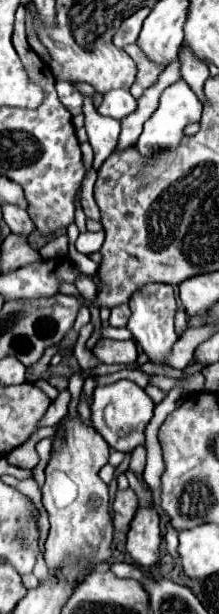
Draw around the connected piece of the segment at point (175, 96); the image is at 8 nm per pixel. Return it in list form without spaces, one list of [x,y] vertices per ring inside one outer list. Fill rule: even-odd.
[[[179,80],[175,82],[173,86],[169,86],[163,94],[161,94],[161,102],[157,106],[157,110],[151,114],[151,118],[145,122],[143,126],[143,134],[139,136],[137,140],[137,150],[143,154],[143,156],[149,156],[153,154],[155,150],[165,150],[165,148],[173,148],[177,146],[177,142],[181,142],[183,138],[183,128],[191,122],[199,122],[201,118],[201,110],[203,110],[203,104],[199,100],[199,96],[187,86],[187,82]]]

